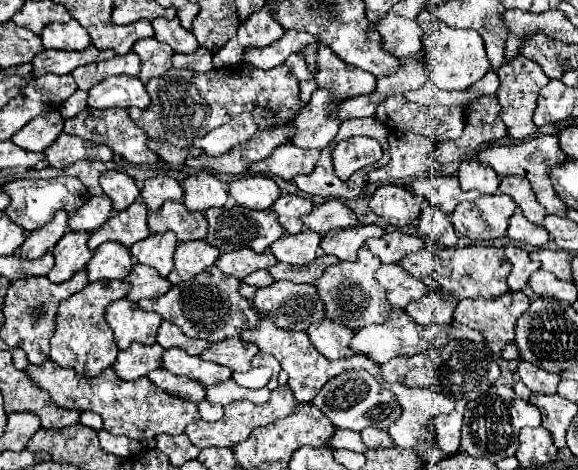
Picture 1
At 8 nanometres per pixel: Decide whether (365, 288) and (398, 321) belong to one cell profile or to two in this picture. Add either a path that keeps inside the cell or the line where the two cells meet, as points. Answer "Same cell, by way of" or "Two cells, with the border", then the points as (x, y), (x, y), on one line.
Two cells, with the border (355, 332), (370, 325), (383, 325), (384, 323), (386, 323), (387, 318), (390, 316), (392, 308)

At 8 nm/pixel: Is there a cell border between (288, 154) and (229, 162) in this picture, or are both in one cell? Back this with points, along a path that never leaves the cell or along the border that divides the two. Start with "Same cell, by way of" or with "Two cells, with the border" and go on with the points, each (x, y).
Two cells, with the border (248, 171), (250, 165), (253, 165), (256, 161), (266, 159), (280, 145), (291, 142)

